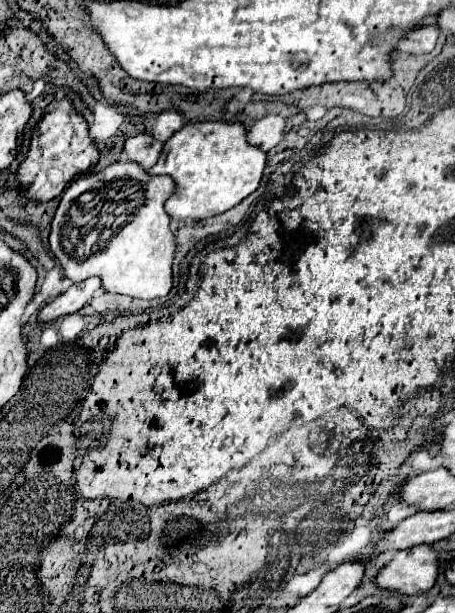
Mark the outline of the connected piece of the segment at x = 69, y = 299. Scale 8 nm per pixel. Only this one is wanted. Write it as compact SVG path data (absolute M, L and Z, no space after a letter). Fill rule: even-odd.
M130 160L114 162L100 172L76 178L54 214L50 250L66 278L78 284L72 284L56 300L44 304L38 320L50 322L58 316L78 312L100 288L132 298L166 296L172 290L172 262L178 250L170 216L164 210L164 202L172 194L174 180L170 176L150 176L148 170ZM90 276L100 276L102 282Z

